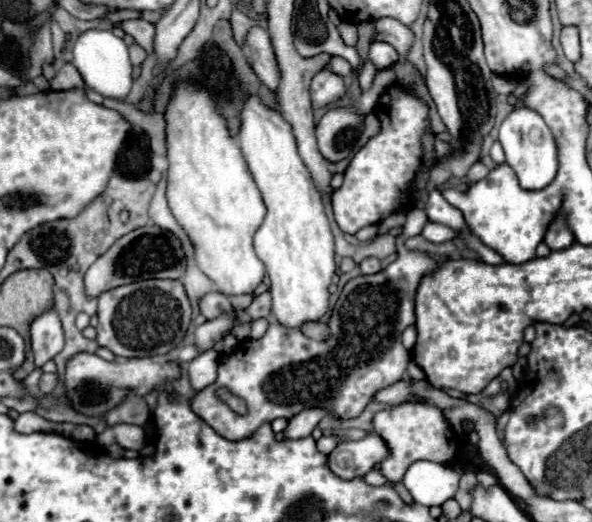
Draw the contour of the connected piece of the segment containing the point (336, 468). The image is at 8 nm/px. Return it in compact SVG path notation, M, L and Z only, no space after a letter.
M372 432L362 440L338 444L328 454L328 466L336 476L344 480L352 480L364 476L374 466L378 466L386 458L386 452L390 452L386 448L386 442Z

